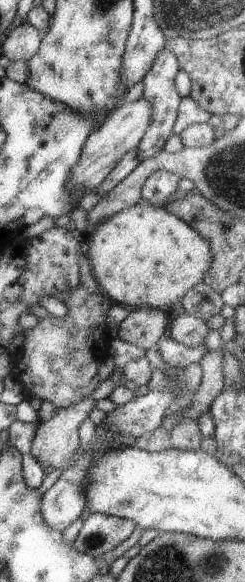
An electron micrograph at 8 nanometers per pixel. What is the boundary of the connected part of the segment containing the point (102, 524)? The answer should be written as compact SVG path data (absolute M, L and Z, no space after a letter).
M93 513L84 520L83 527L73 545L79 553L87 553L91 557L101 557L105 553L121 545L138 526L130 520L116 516Z

